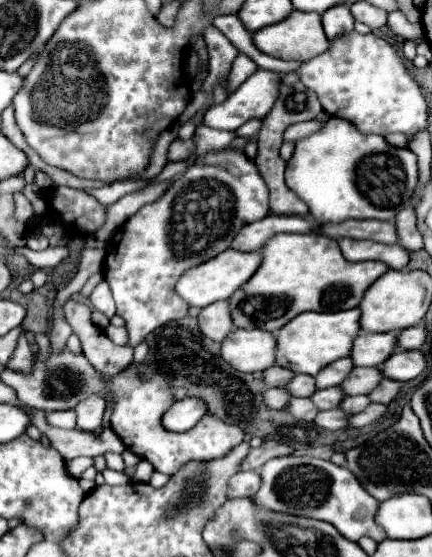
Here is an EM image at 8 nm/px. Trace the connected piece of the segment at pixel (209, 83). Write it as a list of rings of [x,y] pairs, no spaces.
[[[207,25],[203,29],[203,39],[209,49],[209,77],[203,83],[203,91],[211,97],[213,89],[223,81],[223,77],[229,75],[231,63],[239,51],[215,25]]]

